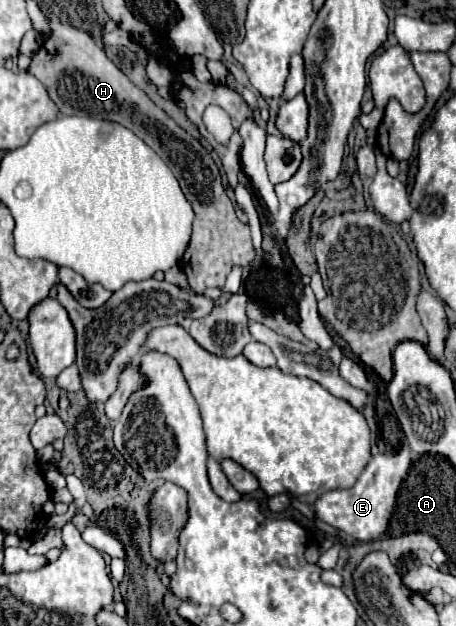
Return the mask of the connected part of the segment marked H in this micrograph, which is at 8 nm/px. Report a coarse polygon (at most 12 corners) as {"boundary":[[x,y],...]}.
{"boundary":[[47,19],[27,71],[63,115],[119,123],[177,177],[195,211],[179,263],[223,287],[253,263],[209,151],[105,57]]}

